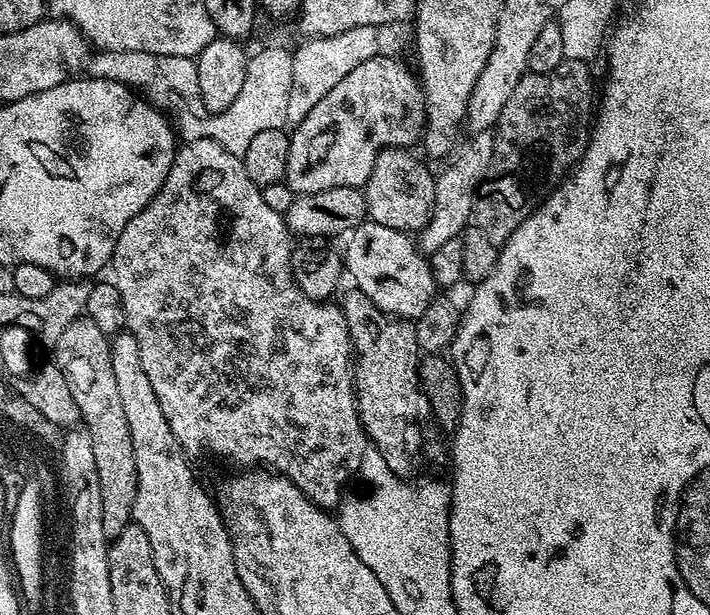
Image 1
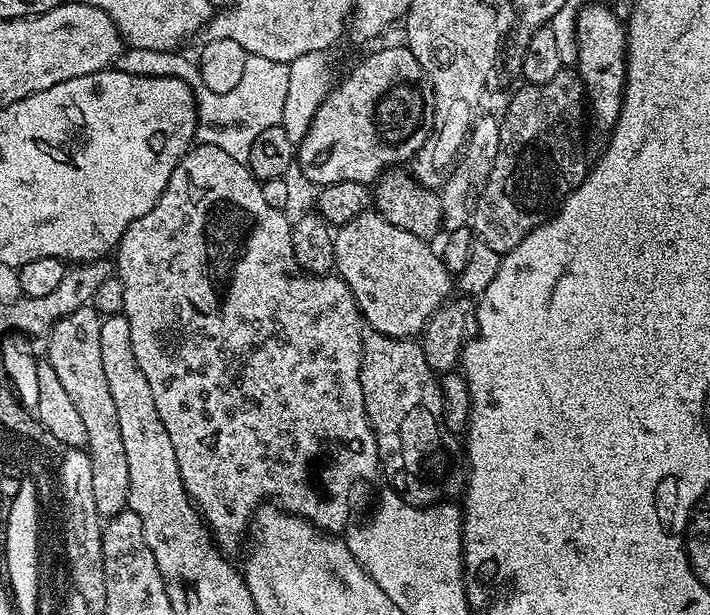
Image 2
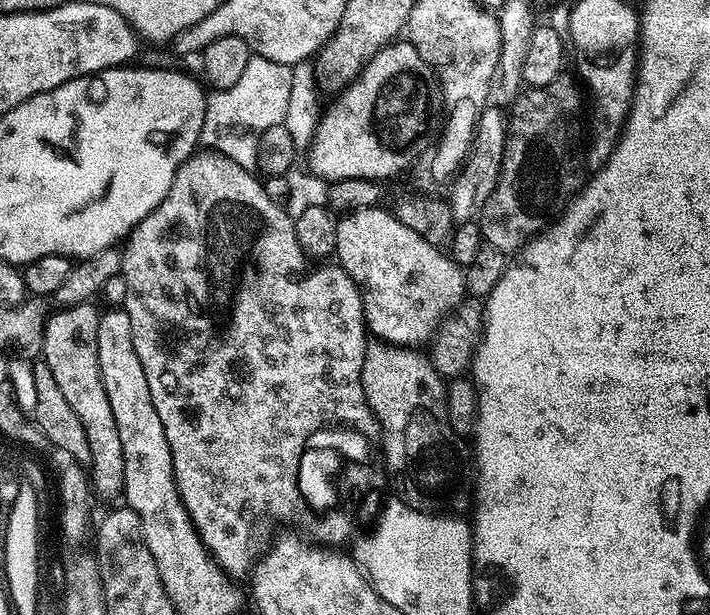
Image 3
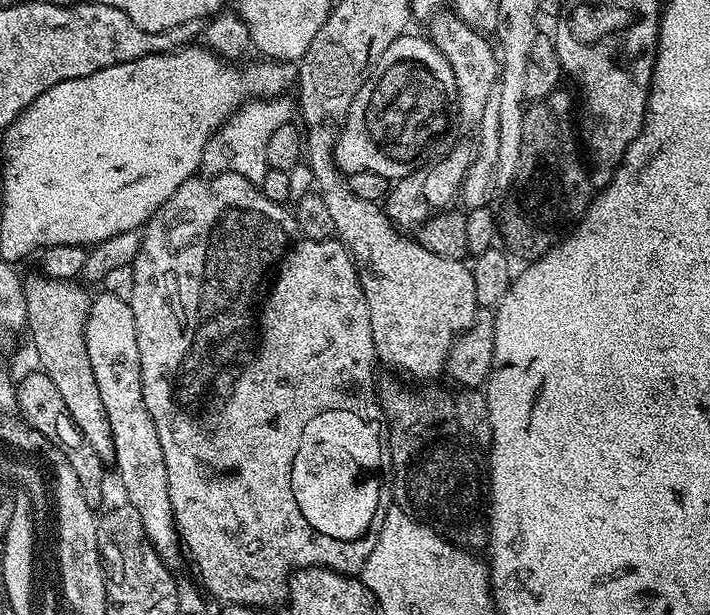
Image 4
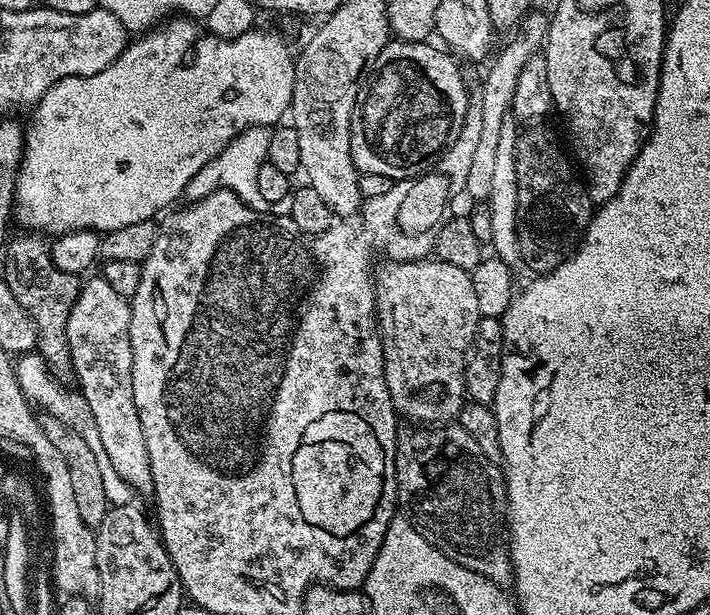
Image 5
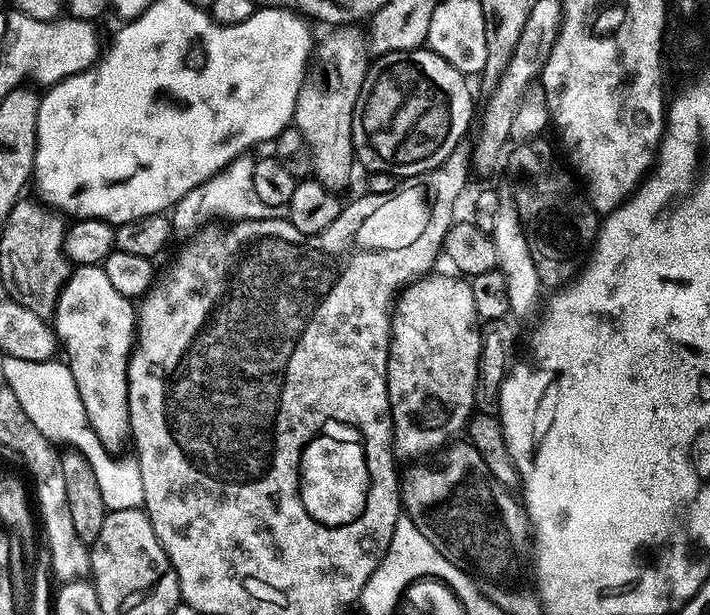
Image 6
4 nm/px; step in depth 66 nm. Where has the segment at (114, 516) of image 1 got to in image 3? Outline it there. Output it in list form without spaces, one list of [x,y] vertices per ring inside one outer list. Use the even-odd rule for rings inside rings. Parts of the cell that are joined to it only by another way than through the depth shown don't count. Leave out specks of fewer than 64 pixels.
[[[87,302],[57,307],[57,312],[43,321],[38,348],[41,353],[44,351],[42,363],[50,366],[58,390],[62,390],[66,402],[70,402],[70,410],[78,414],[78,422],[82,422],[82,430],[86,430],[86,451],[92,459],[91,487],[97,493],[112,496],[124,486],[124,459],[122,438],[118,438],[118,426],[114,423],[114,410],[110,410],[110,398],[106,398],[100,377],[96,354],[100,312],[94,305]]]

